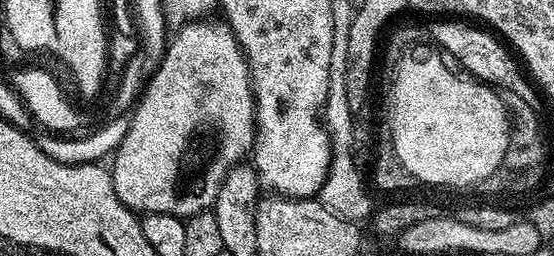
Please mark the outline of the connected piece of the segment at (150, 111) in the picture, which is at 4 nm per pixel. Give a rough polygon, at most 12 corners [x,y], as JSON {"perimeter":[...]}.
{"perimeter":[[228,22],[176,28],[112,156],[134,213],[210,210],[253,150]]}

